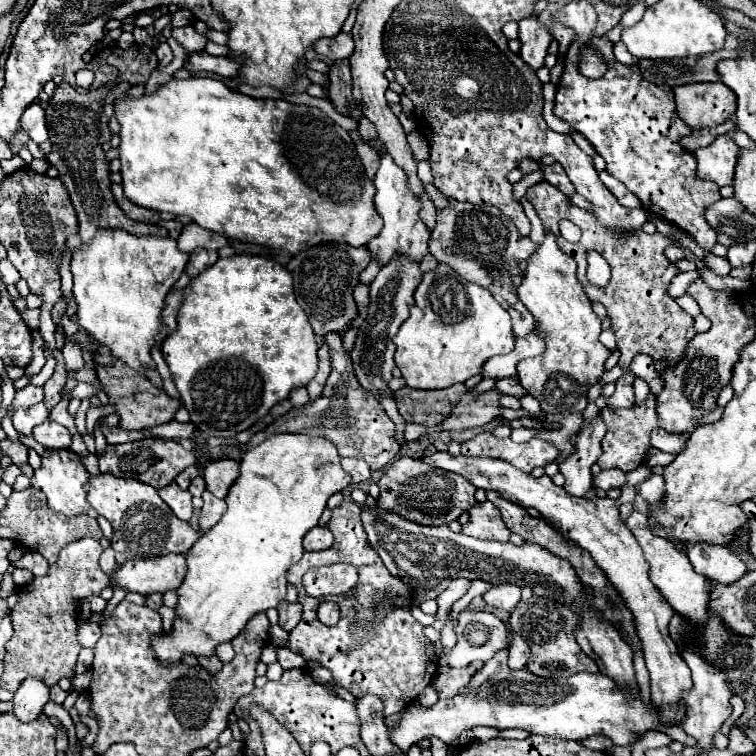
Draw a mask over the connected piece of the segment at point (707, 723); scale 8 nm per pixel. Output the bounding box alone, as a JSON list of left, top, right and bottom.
[683,651,731,755]

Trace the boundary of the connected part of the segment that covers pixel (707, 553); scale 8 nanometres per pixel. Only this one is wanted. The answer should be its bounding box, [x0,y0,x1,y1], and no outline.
[685,543,747,585]

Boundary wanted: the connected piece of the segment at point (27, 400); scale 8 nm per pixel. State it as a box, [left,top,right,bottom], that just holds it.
[7,385,43,417]

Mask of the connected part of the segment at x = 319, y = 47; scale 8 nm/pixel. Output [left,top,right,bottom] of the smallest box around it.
[315,33,355,61]

